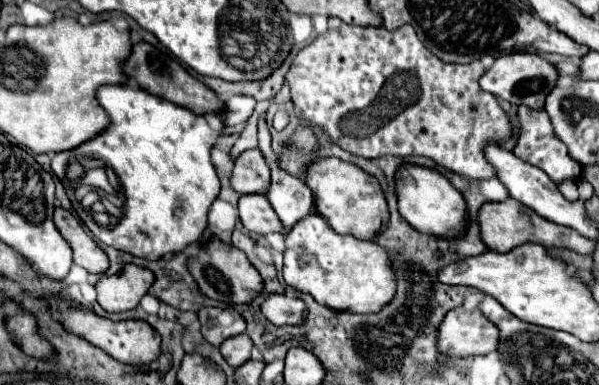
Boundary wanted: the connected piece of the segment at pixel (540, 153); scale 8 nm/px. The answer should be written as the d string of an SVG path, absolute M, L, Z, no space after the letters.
M520 106L520 108L518 108L518 116L520 116L522 132L520 132L518 144L516 144L516 148L514 148L514 154L516 154L518 158L522 158L524 162L542 168L554 182L562 182L562 180L566 180L566 178L578 180L580 174L582 174L582 166L580 166L574 158L570 158L570 154L568 154L564 142L562 142L560 138L556 138L546 110L530 110L530 108L526 108L526 106Z

